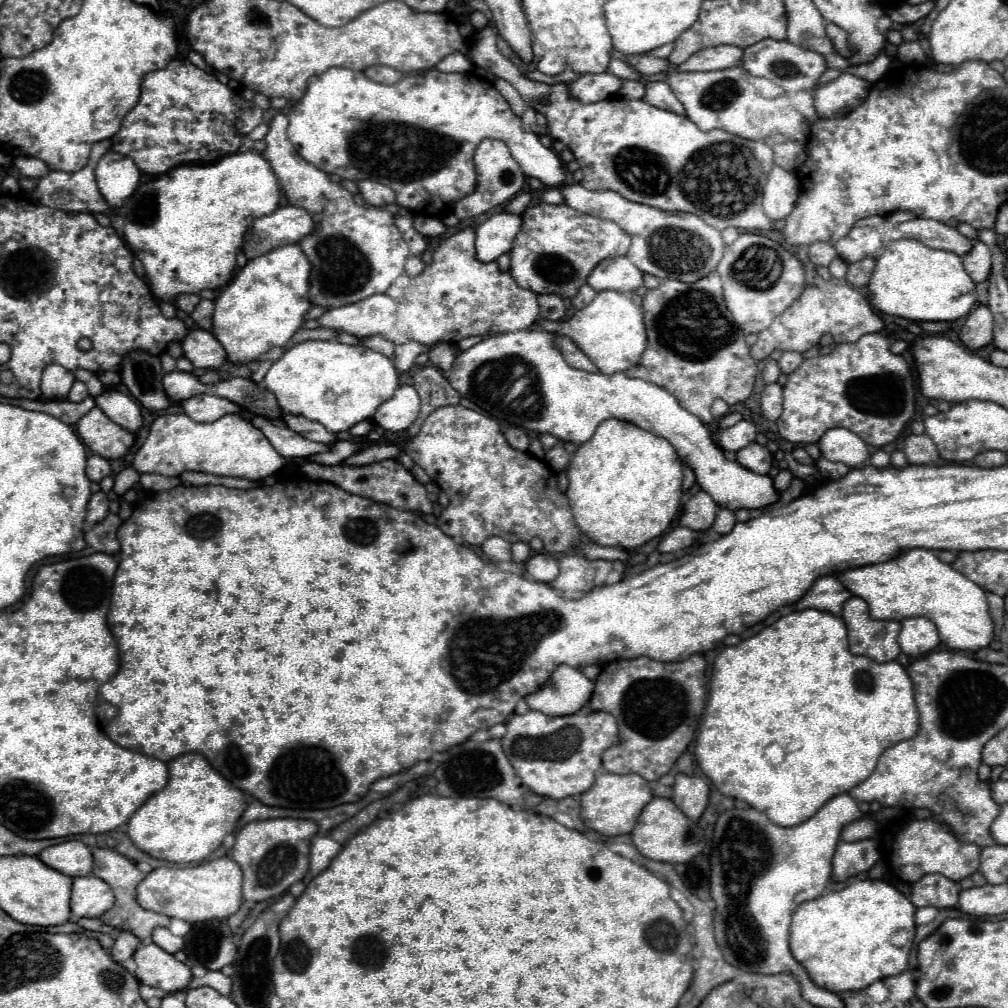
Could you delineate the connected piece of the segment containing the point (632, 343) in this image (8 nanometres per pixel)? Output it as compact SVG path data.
M614 290L598 292L596 298L588 306L576 310L566 320L560 320L560 322L540 320L540 326L554 334L568 336L596 364L596 368L602 374L616 374L616 372L628 370L630 366L638 364L646 348L642 308L636 306L626 294L614 292Z

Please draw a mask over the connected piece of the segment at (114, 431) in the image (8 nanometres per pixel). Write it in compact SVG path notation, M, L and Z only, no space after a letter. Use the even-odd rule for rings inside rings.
M96 406L78 420L76 428L84 444L106 460L122 458L134 446L136 440L134 432L120 428Z

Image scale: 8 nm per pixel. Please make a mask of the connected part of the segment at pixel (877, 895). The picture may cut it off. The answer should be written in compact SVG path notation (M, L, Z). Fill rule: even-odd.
M856 880L850 886L800 904L792 916L790 950L794 958L808 970L814 984L830 992L858 992L876 980L896 976L908 968L908 956L916 934L916 906L884 880Z

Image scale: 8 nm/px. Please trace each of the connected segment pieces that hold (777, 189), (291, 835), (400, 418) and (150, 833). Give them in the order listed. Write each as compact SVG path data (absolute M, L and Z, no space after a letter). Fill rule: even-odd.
M774 166L764 186L764 212L770 220L784 220L796 206L800 188L798 178L780 166Z
M272 818L248 822L236 832L236 844L230 856L244 872L242 896L246 902L264 902L282 896L294 882L302 880L308 870L310 838L318 832L314 820L298 818Z
M400 386L396 394L380 404L374 414L374 422L388 432L404 432L418 418L420 398L414 386Z
M184 754L168 762L170 778L164 790L148 798L128 822L130 840L146 854L174 864L202 862L236 828L246 810L244 792L218 774L202 754Z

